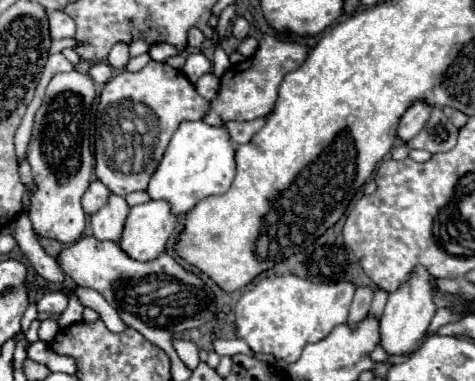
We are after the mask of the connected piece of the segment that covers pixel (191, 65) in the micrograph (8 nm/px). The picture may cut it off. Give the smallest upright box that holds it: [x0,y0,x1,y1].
[184,53,212,83]

